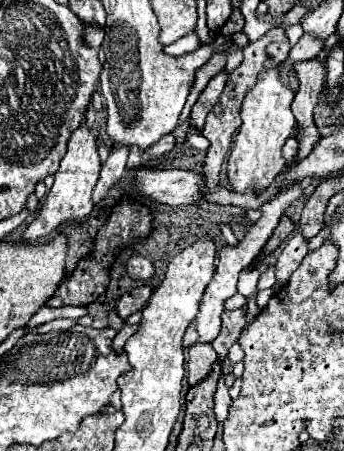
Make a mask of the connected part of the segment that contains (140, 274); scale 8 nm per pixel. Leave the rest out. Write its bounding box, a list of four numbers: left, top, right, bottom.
[125,253,155,281]

